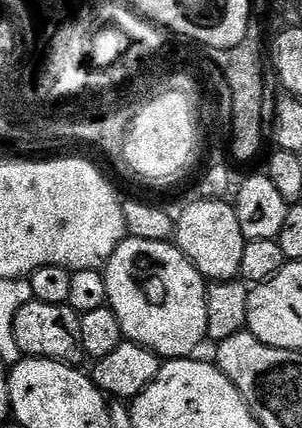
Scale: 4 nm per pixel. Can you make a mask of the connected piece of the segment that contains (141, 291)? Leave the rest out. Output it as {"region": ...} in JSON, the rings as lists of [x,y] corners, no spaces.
{"region":[[[128,236],[107,260],[103,278],[107,288],[107,305],[121,322],[121,331],[126,340],[153,351],[161,359],[191,357],[198,354],[195,352],[198,351],[199,344],[207,341],[205,295],[208,282],[193,267],[193,263],[185,259],[178,245],[171,241],[154,241]]]}

